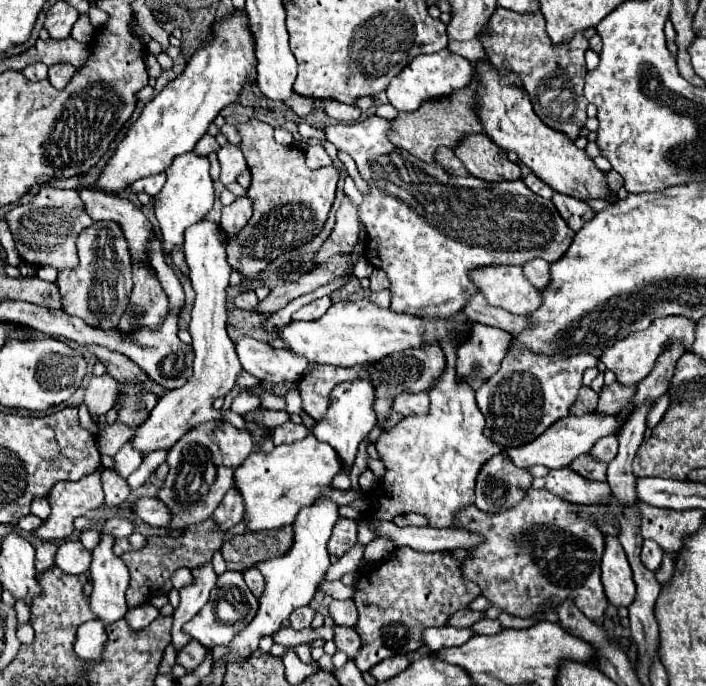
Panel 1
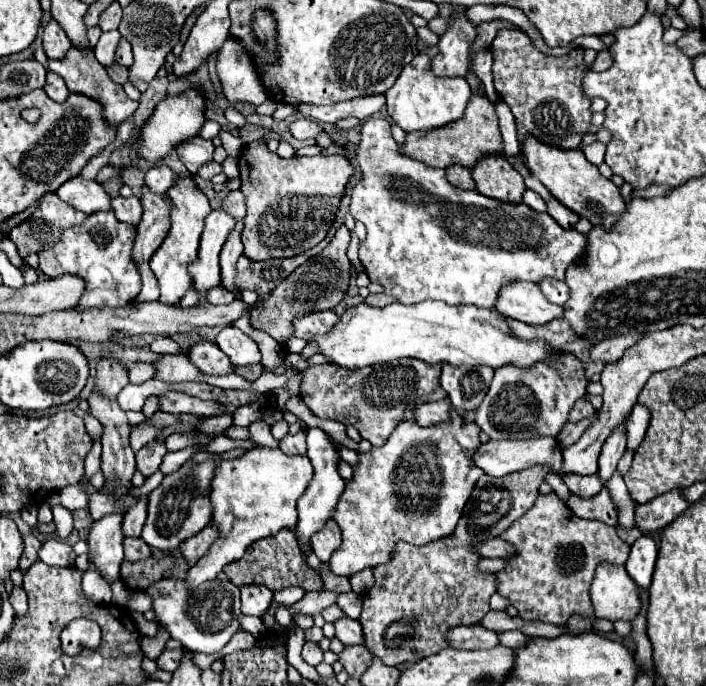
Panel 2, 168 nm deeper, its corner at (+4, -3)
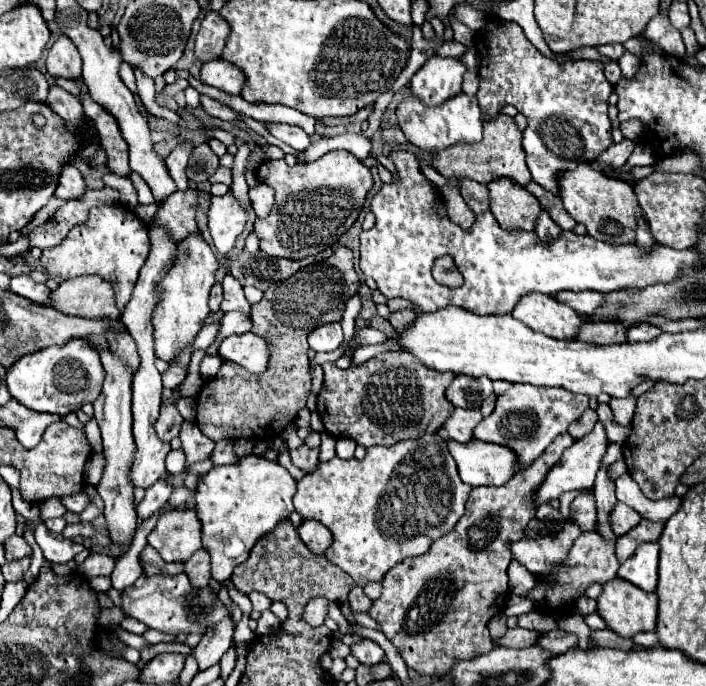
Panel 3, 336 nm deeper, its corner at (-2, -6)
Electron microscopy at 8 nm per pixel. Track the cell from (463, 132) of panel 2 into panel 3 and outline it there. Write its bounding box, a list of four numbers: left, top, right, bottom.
[430,114,532,186]

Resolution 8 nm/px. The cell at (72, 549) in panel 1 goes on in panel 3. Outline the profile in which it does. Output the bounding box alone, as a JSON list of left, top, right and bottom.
[34,522,84,564]

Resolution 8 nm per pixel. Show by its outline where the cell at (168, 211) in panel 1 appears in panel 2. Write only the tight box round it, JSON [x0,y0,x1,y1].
[150,175,212,305]

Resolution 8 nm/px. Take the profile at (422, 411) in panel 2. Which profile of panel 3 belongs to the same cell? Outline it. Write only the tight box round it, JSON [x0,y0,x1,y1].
[442,408,482,442]

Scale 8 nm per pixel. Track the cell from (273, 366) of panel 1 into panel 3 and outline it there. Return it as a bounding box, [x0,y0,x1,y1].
[218,332,268,372]

